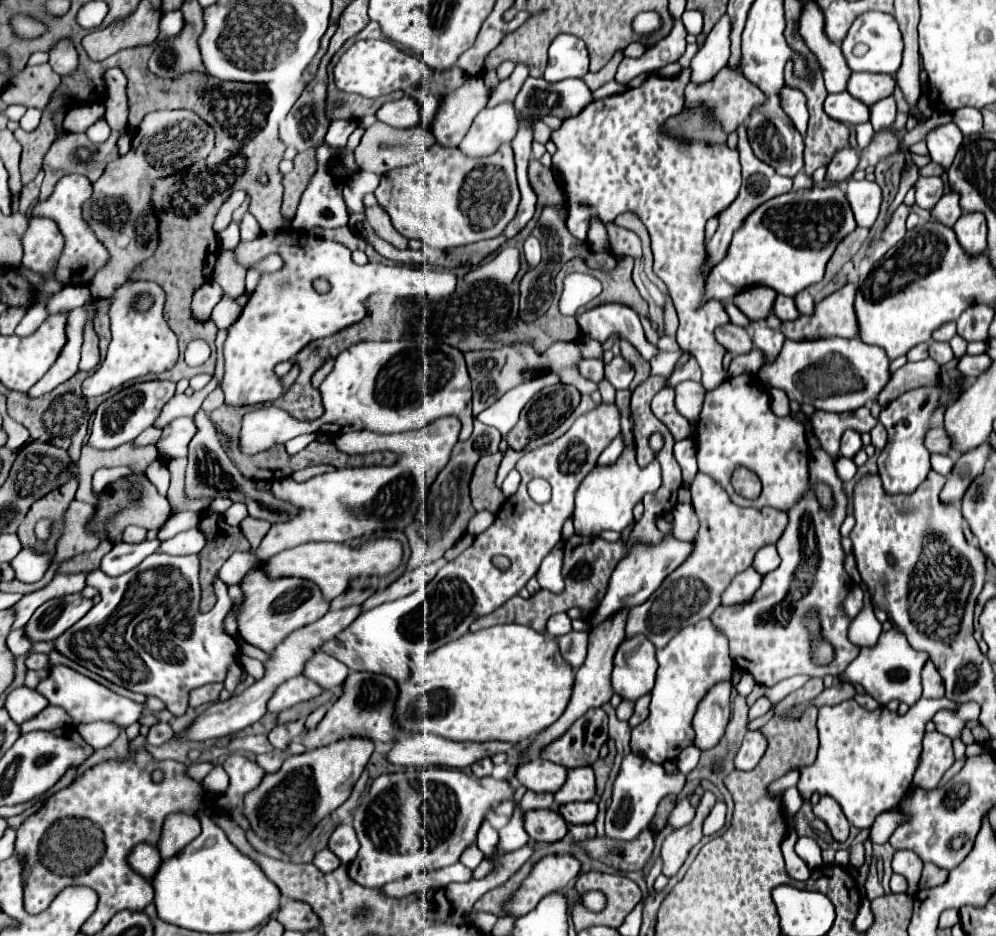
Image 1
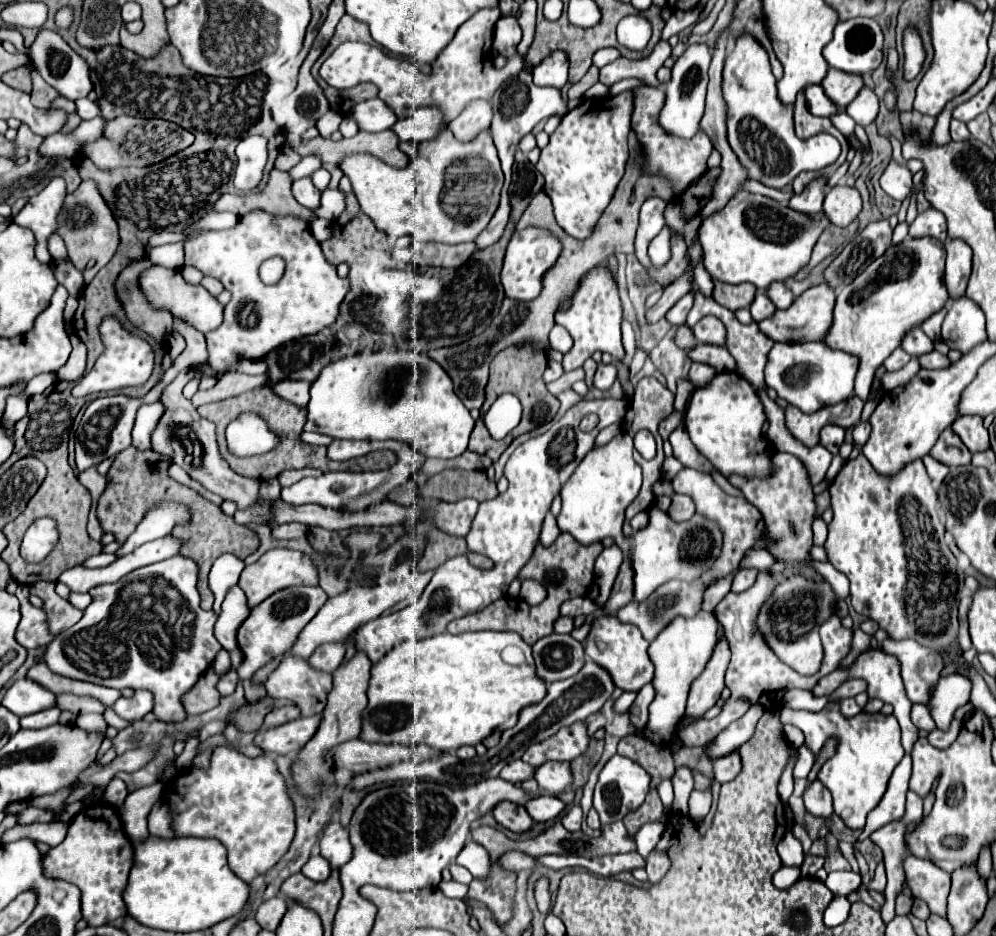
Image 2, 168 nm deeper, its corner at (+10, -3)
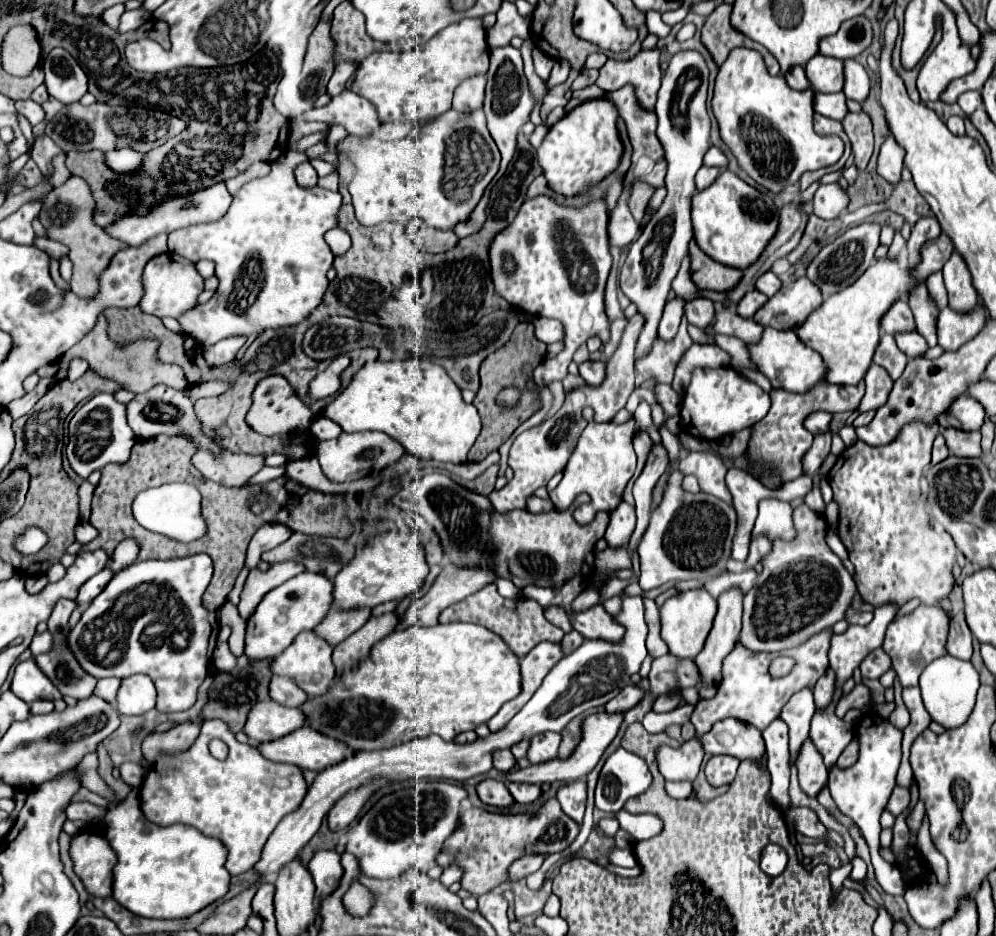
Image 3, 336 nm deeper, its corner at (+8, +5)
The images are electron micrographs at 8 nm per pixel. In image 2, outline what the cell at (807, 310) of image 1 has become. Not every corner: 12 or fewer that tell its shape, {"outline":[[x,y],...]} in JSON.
{"outline":[[772,282],[766,296],[776,308],[788,308],[794,300],[782,282]]}

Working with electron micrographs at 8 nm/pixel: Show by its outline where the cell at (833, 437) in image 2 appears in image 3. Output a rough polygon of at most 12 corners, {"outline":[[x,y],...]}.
{"outline":[[814,412],[804,426],[812,434],[828,432],[832,414]]}

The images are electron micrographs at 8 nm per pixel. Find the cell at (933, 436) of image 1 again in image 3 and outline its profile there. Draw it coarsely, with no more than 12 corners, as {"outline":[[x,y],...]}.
{"outline":[[944,428],[950,454],[980,456],[980,432]]}

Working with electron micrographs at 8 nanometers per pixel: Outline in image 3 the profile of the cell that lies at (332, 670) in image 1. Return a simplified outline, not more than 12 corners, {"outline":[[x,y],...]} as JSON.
{"outline":[[370,610],[334,612],[314,628],[330,642],[340,644],[352,636]]}

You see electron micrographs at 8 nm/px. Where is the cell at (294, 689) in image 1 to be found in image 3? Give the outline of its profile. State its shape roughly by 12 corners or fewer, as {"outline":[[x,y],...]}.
{"outline":[[310,630],[270,664],[310,698],[336,676],[332,646]]}

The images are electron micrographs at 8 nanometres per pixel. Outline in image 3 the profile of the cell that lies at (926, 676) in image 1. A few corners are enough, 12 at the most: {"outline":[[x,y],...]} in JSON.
{"outline":[[918,606],[884,638],[900,684],[946,656],[948,614]]}

